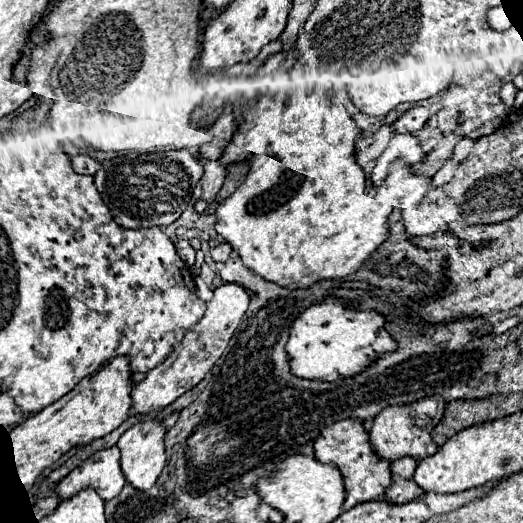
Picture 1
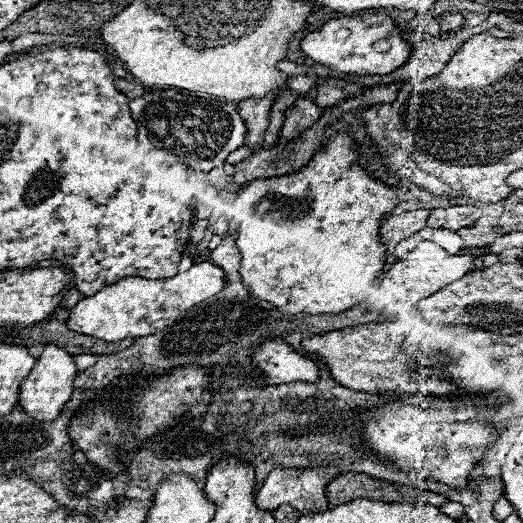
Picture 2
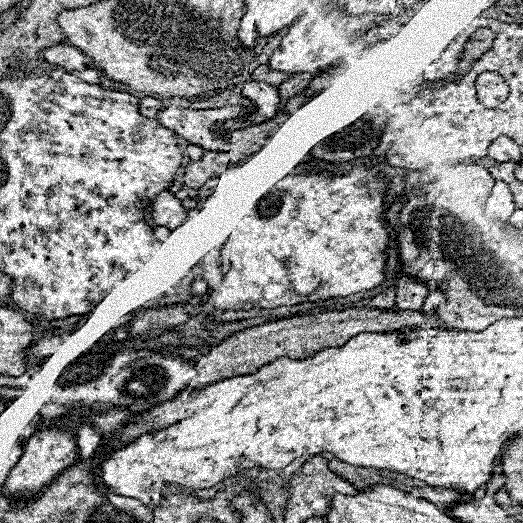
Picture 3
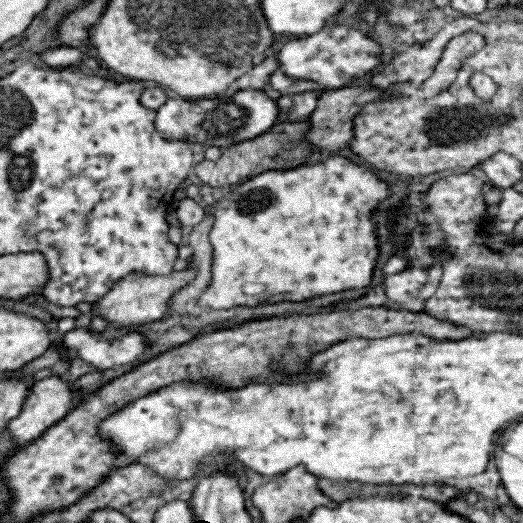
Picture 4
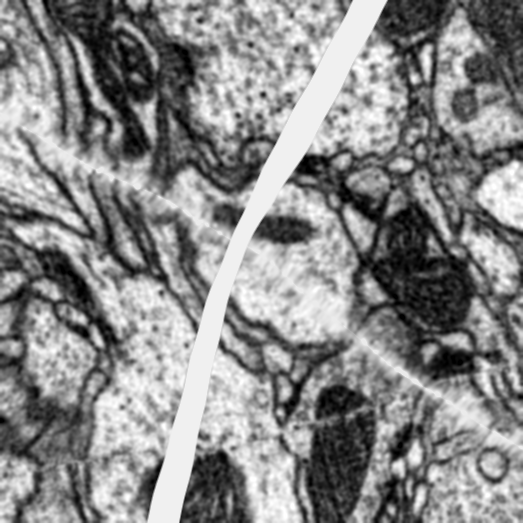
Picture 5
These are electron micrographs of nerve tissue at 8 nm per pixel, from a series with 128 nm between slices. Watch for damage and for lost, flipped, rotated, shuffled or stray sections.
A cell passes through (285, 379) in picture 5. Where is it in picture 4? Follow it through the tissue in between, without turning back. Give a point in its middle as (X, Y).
(399, 287)

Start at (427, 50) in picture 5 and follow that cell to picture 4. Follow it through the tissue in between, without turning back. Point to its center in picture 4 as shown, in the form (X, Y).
(60, 56)

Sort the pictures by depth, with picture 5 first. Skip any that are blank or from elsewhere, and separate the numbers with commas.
5, 3, 4, 2, 1

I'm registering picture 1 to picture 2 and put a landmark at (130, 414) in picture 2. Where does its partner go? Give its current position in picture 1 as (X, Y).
(212, 448)

